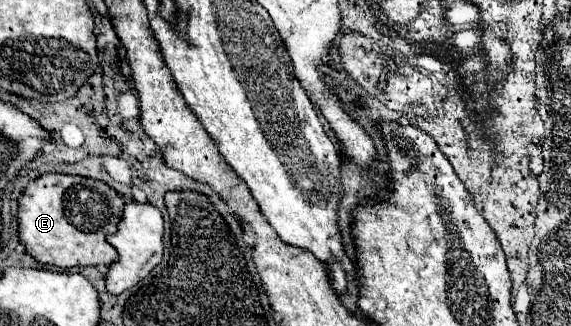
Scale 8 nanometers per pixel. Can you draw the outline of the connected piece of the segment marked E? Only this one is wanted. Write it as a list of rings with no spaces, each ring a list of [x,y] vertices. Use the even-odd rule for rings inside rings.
[[[46,173],[32,179],[18,197],[16,217],[20,243],[40,265],[54,265],[60,269],[110,265],[118,259],[118,253],[106,243],[106,235],[116,231],[122,203],[122,195],[106,187],[106,183],[76,175]]]

